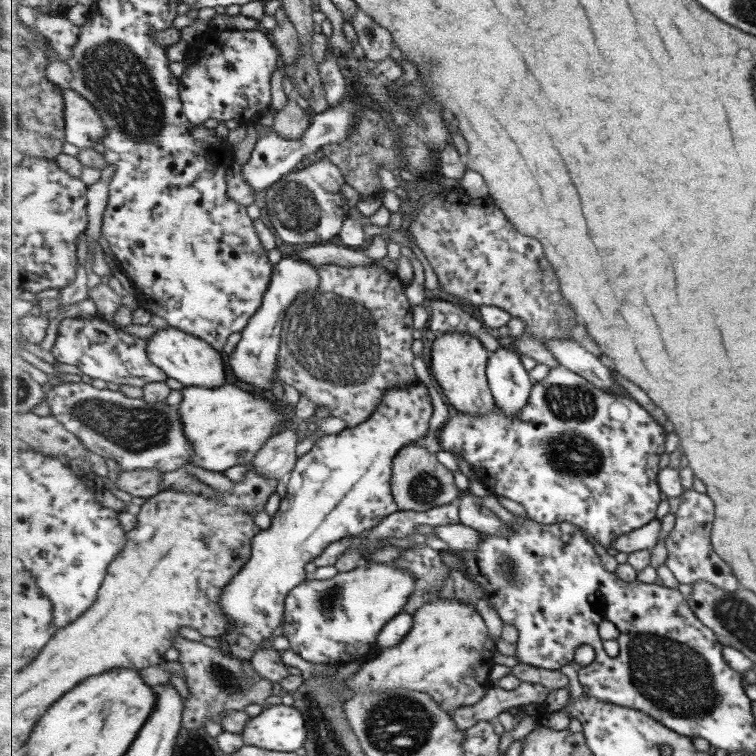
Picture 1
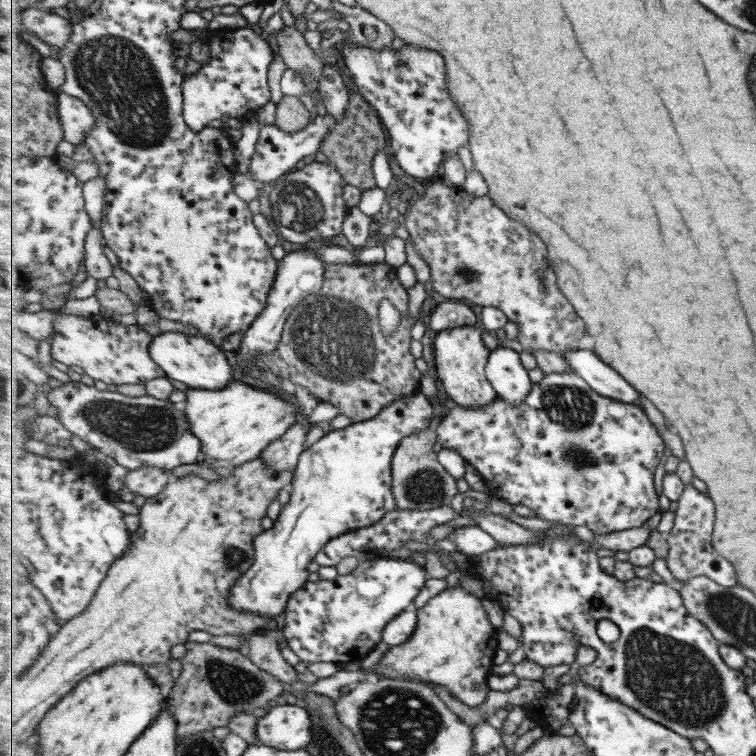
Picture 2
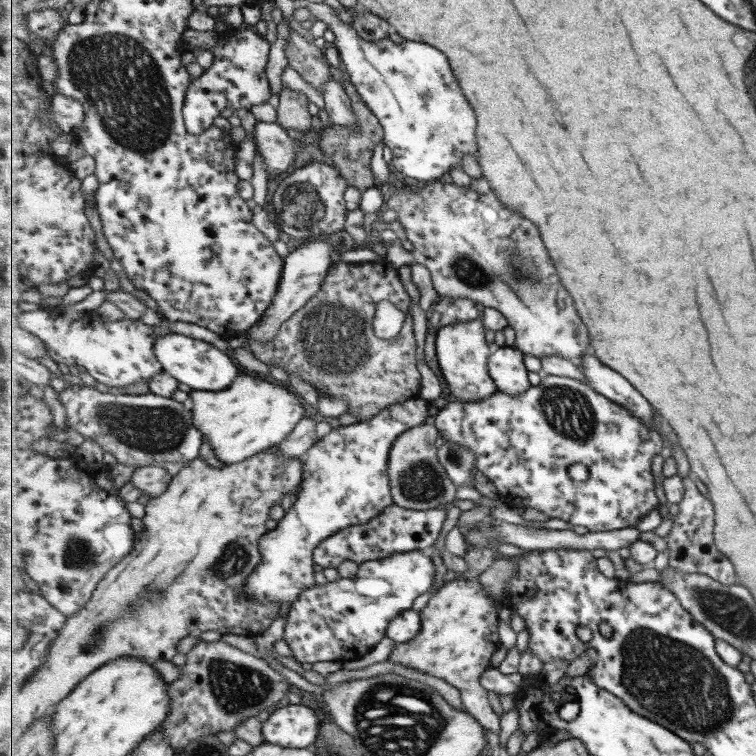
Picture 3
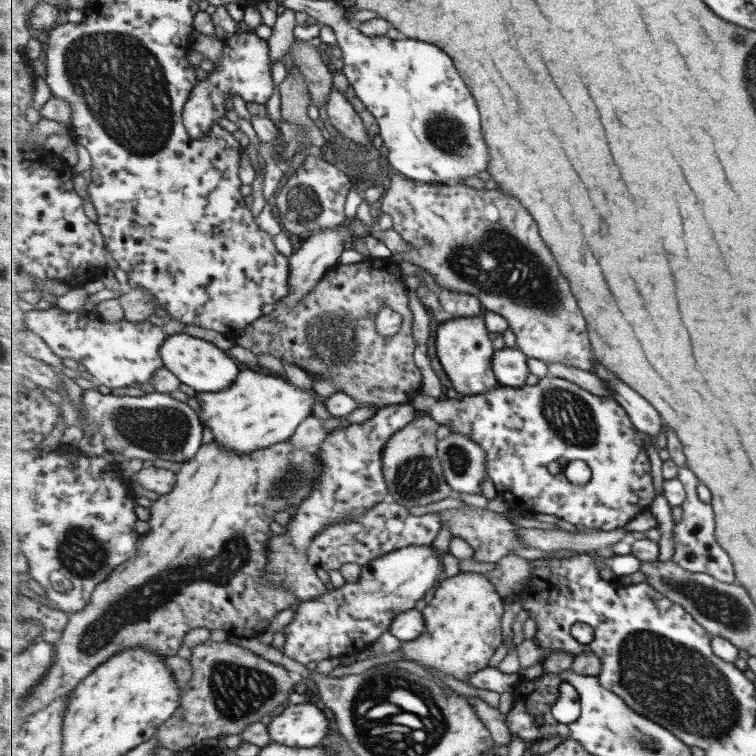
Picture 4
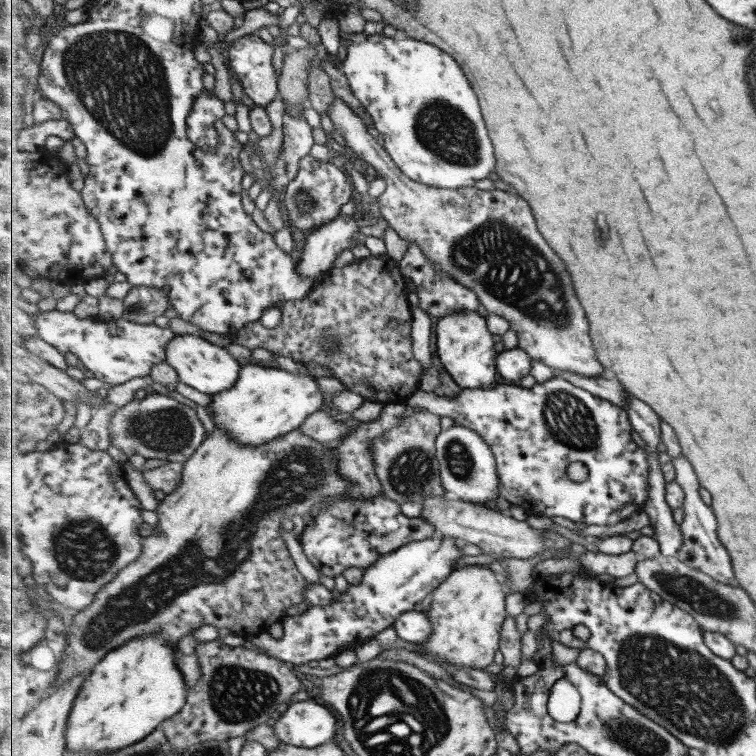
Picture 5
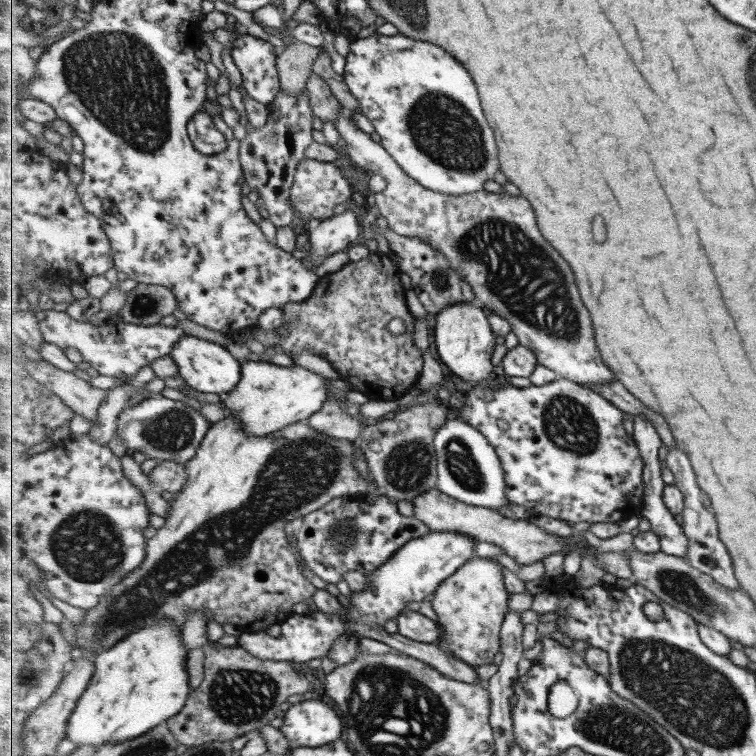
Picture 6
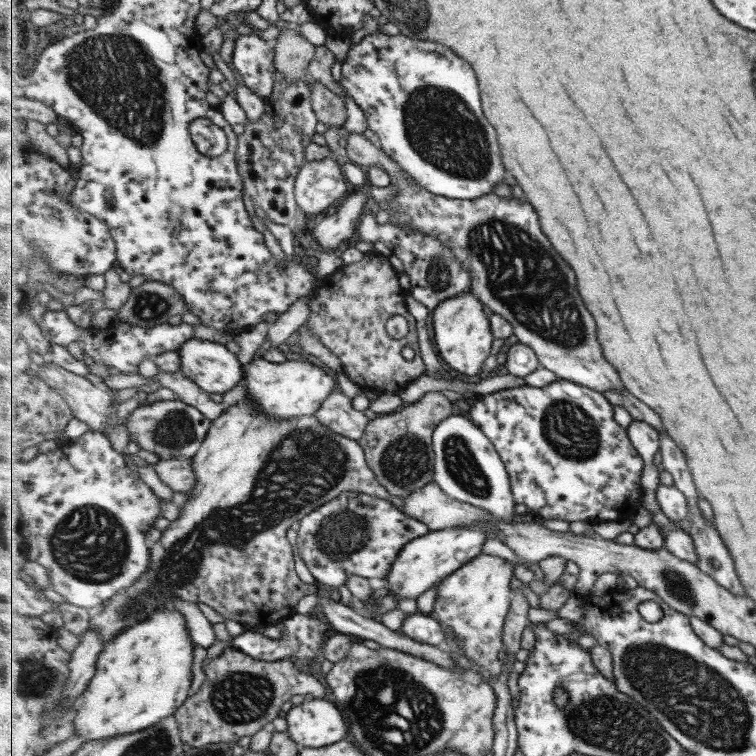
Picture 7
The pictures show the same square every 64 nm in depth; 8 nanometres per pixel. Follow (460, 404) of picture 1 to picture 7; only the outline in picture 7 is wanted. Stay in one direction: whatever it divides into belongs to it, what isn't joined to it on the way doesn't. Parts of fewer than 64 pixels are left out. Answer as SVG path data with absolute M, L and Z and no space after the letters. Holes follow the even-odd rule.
M471 290L444 300L432 311L434 340L441 357L454 370L474 379L478 379L479 372L481 374L495 338L489 310L486 309L484 301Z

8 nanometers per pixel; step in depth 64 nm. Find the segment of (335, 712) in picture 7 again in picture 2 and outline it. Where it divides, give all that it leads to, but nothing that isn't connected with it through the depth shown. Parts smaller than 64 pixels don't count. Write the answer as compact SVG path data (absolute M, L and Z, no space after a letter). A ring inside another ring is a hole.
M301 703L273 704L266 709L266 714L257 720L257 737L259 744L283 751L307 749L307 746L313 741L311 713Z

